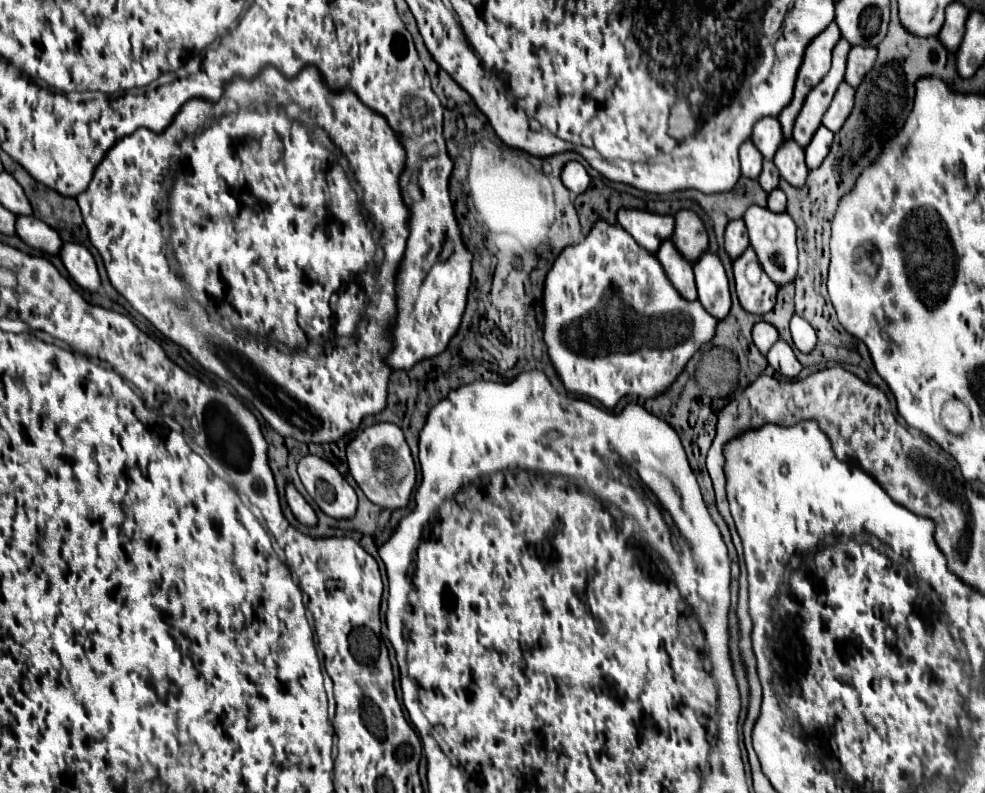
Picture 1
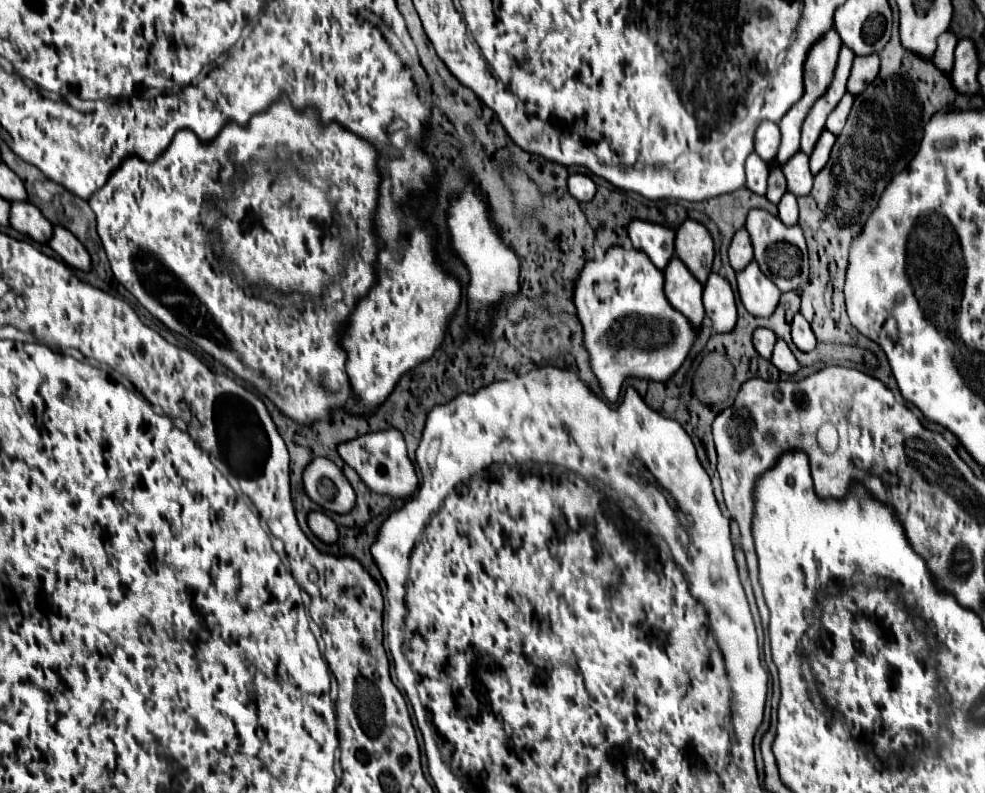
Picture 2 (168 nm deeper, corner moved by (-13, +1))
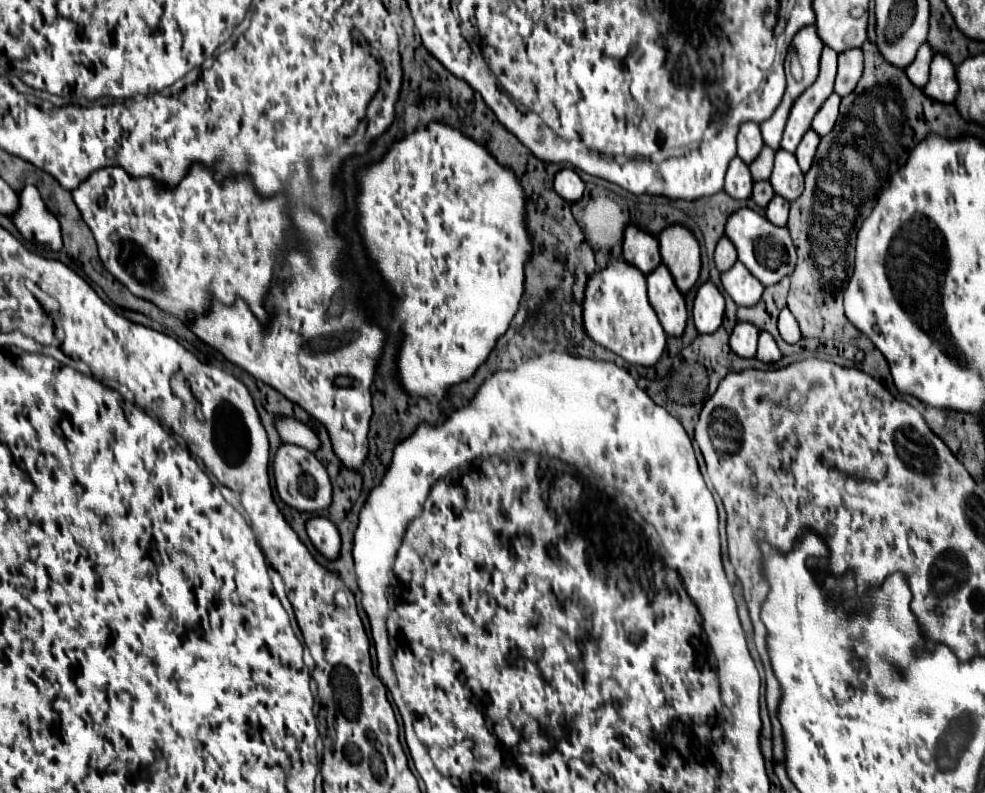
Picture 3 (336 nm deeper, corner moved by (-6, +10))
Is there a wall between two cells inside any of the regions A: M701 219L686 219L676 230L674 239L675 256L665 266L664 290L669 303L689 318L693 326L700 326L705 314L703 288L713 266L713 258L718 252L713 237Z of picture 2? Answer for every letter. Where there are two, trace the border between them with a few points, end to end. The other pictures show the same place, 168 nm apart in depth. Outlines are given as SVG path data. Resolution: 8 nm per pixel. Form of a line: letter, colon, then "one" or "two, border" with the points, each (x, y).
A: two, border (675, 256), (688, 270), (703, 284)

